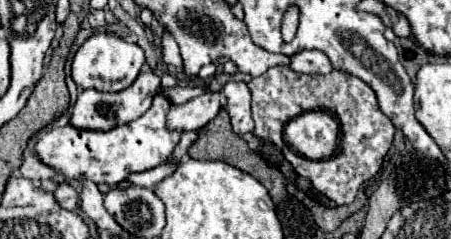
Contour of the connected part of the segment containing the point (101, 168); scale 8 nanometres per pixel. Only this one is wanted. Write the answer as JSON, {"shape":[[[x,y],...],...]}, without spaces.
{"shape":[[[156,95],[152,107],[138,119],[118,125],[110,131],[92,131],[92,129],[78,129],[74,125],[66,125],[54,131],[46,131],[36,143],[36,155],[56,171],[64,173],[68,181],[78,179],[84,175],[94,183],[108,183],[118,185],[132,173],[148,171],[162,165],[178,145],[182,131],[168,129],[166,115],[170,111],[170,101],[162,95]]]}

